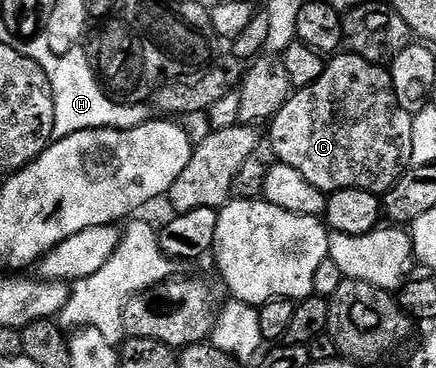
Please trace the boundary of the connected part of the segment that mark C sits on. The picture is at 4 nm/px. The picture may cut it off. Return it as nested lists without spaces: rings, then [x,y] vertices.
[[[338,53],[327,62],[320,81],[299,87],[282,108],[269,120],[268,142],[273,158],[284,165],[292,165],[316,189],[327,193],[340,189],[364,189],[385,193],[411,166],[412,125],[414,115],[400,105],[392,77],[385,66],[369,63],[364,57]]]

